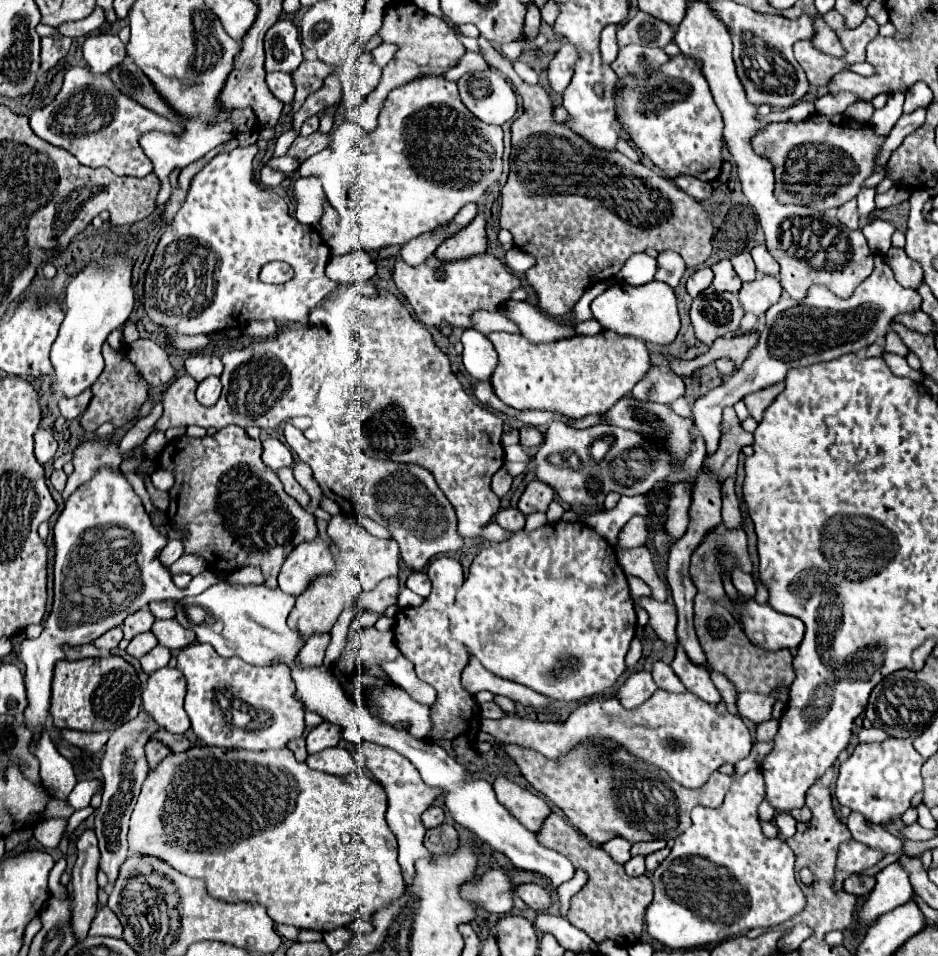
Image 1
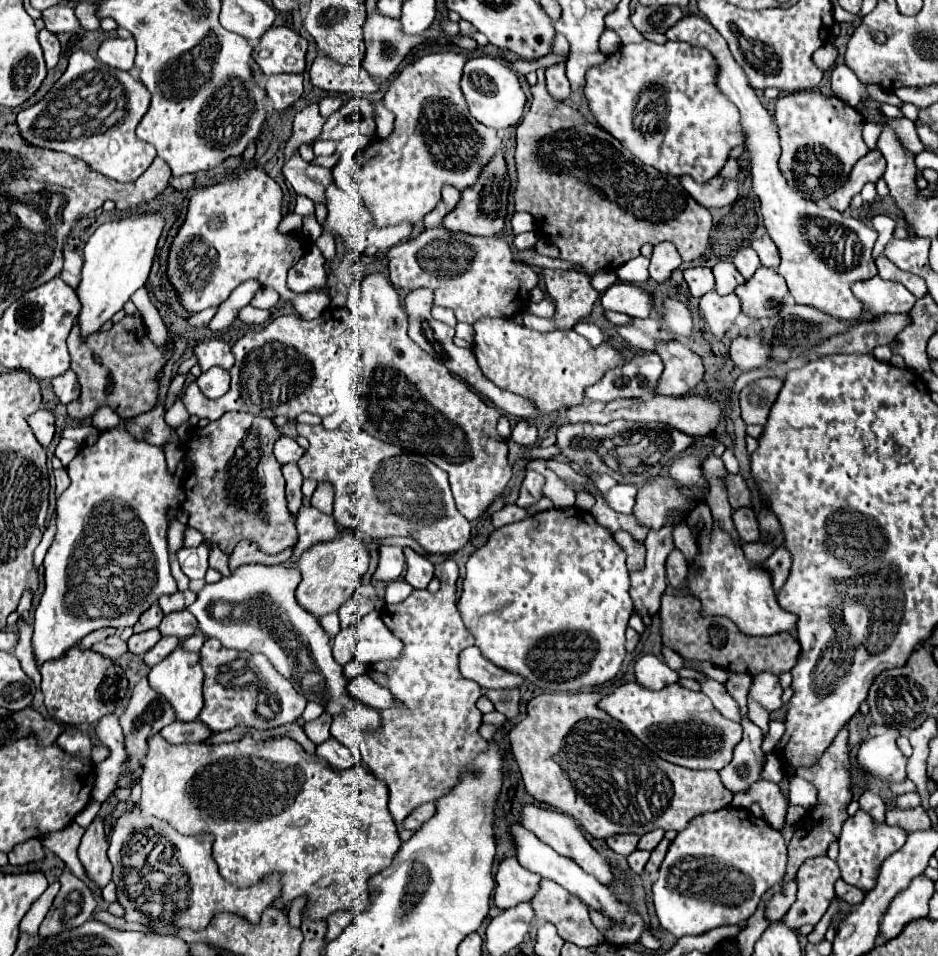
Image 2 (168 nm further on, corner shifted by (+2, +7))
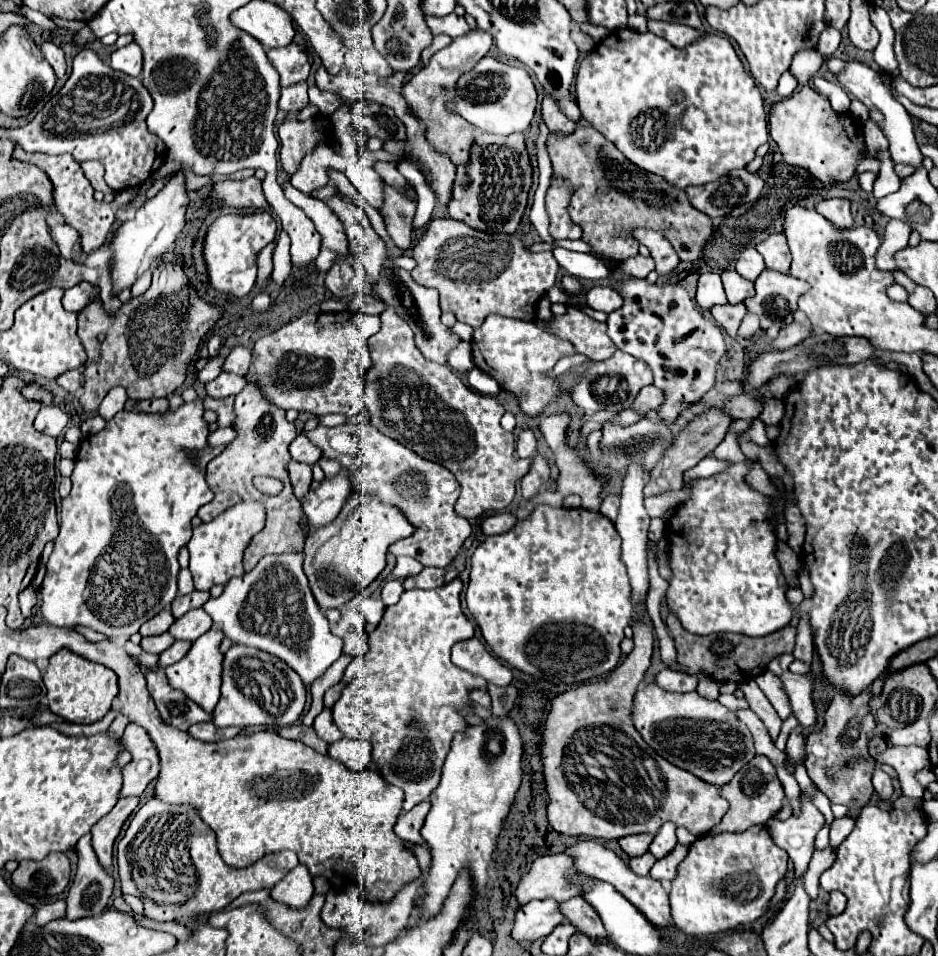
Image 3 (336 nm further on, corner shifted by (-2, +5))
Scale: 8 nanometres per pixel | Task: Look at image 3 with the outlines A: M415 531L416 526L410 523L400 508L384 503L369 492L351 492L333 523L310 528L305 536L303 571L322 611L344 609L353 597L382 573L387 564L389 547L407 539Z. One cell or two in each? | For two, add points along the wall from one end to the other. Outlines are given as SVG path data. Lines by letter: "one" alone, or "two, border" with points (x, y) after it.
A: one

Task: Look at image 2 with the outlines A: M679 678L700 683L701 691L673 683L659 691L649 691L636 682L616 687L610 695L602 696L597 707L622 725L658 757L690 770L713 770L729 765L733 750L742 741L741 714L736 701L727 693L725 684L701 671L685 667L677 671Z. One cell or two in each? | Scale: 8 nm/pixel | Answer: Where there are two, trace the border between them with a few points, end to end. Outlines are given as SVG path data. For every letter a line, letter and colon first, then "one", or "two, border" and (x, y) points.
A: two, border (701, 692), (705, 694), (713, 706), (724, 716), (738, 722)

